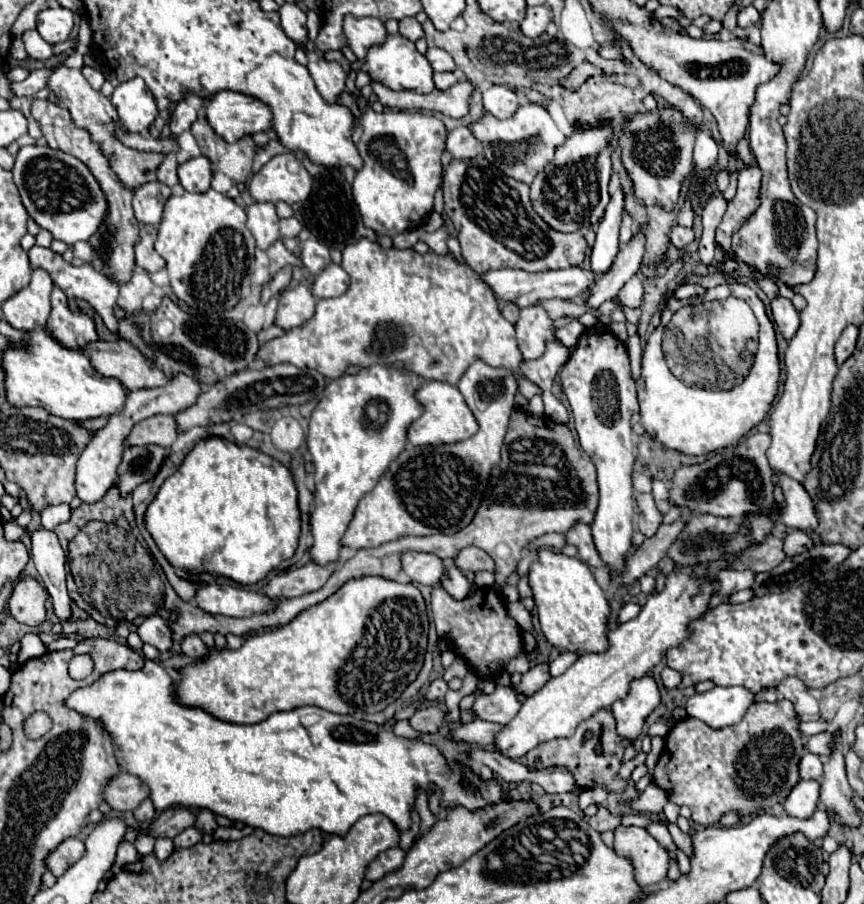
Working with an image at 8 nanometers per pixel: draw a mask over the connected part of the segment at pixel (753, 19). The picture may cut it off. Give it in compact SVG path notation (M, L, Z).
M749 5L749 7L745 7L741 13L739 13L739 21L737 21L737 25L739 27L751 27L751 25L755 25L757 21L759 21L759 11L753 7L753 5Z

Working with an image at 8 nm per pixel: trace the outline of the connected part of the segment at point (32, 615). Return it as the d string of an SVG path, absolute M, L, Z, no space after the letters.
M25 577L17 581L7 607L15 621L37 627L45 621L45 601L47 601L45 587L39 581Z

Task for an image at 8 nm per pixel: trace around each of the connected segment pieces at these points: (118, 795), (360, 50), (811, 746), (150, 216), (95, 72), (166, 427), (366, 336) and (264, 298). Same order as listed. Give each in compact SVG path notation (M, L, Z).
M125 771L113 777L105 787L105 799L115 811L133 811L147 797L149 789L141 785L141 779Z
M347 15L345 17L345 37L349 39L349 47L355 53L355 57L363 61L369 47L381 45L381 41L385 41L387 29L381 19L375 19L375 17L355 19Z
M819 733L819 735L813 735L805 741L805 749L819 755L821 759L825 759L829 753L831 753L831 739L833 739L835 733Z
M151 181L151 183L145 183L139 189L135 189L133 209L135 209L137 221L143 225L157 227L161 221L163 205L169 199L169 195L171 195L171 189L161 181Z
M83 67L81 71L83 71L85 79L89 81L89 85L91 85L95 91L99 91L99 89L101 89L101 85L105 83L105 77L103 77L103 73L101 73L99 69L95 69L95 67Z
M153 415L147 417L145 421L139 421L133 425L129 437L125 439L125 447L131 445L163 445L171 447L177 439L177 427L175 427L175 417L173 415Z
M359 239L357 243L353 243L353 245L347 245L345 249L343 249L343 263L341 263L341 267L349 273L349 277L351 277L351 285L349 285L349 289L347 289L347 293L343 293L341 297L337 297L337 299L321 299L319 303L317 303L317 311L315 311L315 317L313 319L309 319L305 325L301 325L301 327L295 327L295 329L289 329L283 337L279 337L279 339L273 339L273 341L269 341L265 347L261 347L261 351L259 351L259 359L265 359L267 363L293 363L293 365L297 365L297 367L307 367L307 369L317 369L317 371L321 371L325 377L329 377L329 379L337 379L337 377L341 377L343 373L345 373L345 367L347 365L351 365L351 363L355 363L355 365L361 365L361 367L369 367L369 365L373 365L373 363L393 363L393 361L403 361L405 365L407 365L407 369L409 371L415 371L417 375L421 375L423 379L437 379L437 381L445 381L445 383L451 383L451 385L455 385L457 381L459 381L459 377L465 373L465 369L469 367L469 363L473 361L473 359L477 359L477 357L481 357L483 361L487 361L489 365L493 365L493 367L505 367L505 369L511 369L511 371L519 371L519 363L523 361L523 357L521 357L521 351L519 351L519 347L517 347L517 341L515 341L515 327L503 317L503 315L499 315L499 307L497 307L497 299L495 299L495 295L493 295L493 291L485 285L485 283L481 283L481 279L475 275L475 271L467 265L467 263L459 263L459 261L455 261L455 257L451 255L451 253L447 253L447 255L435 255L435 253L425 253L425 255L421 255L421 253L415 253L413 249L397 249L397 247L391 247L391 249L383 249L383 247L379 247L377 243L373 243L373 241L369 241L369 239Z
M285 265L277 275L275 275L275 279L269 283L269 285L265 285L265 289L263 289L263 295L261 295L261 303L267 303L269 299L271 299L271 295L273 293L277 293L277 291L281 291L287 283L289 283L289 279L291 279L291 265Z

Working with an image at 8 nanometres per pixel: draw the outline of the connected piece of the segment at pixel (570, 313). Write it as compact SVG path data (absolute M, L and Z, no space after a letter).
M547 299L547 301L541 301L539 305L545 305L547 313L553 319L559 319L559 317L573 317L573 319L577 319L583 313L592 313L599 318L601 314L599 310L585 309L583 299L579 299L577 303L575 301L561 301L561 299Z

